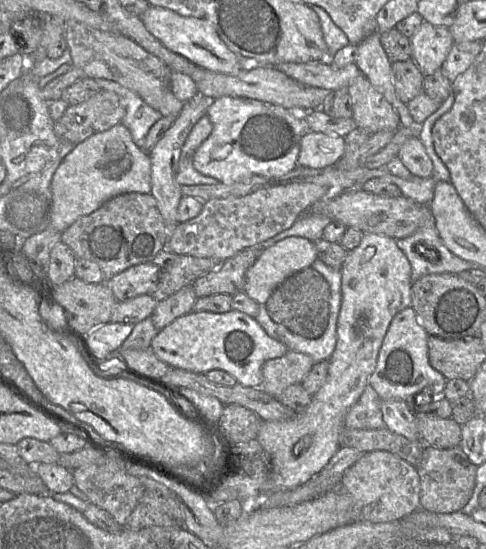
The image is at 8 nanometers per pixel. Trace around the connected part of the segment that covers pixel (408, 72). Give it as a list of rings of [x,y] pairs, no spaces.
[[[413,59],[392,62],[391,70],[395,91],[405,104],[423,91],[425,76]]]

